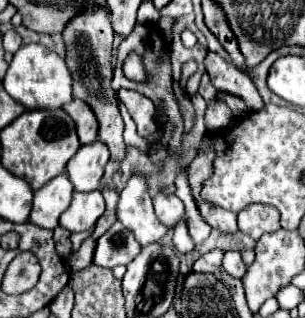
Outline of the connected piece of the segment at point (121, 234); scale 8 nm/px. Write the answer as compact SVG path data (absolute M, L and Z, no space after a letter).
M116 221L100 239L96 239L96 251L92 263L98 267L116 267L130 263L142 251L134 235Z

